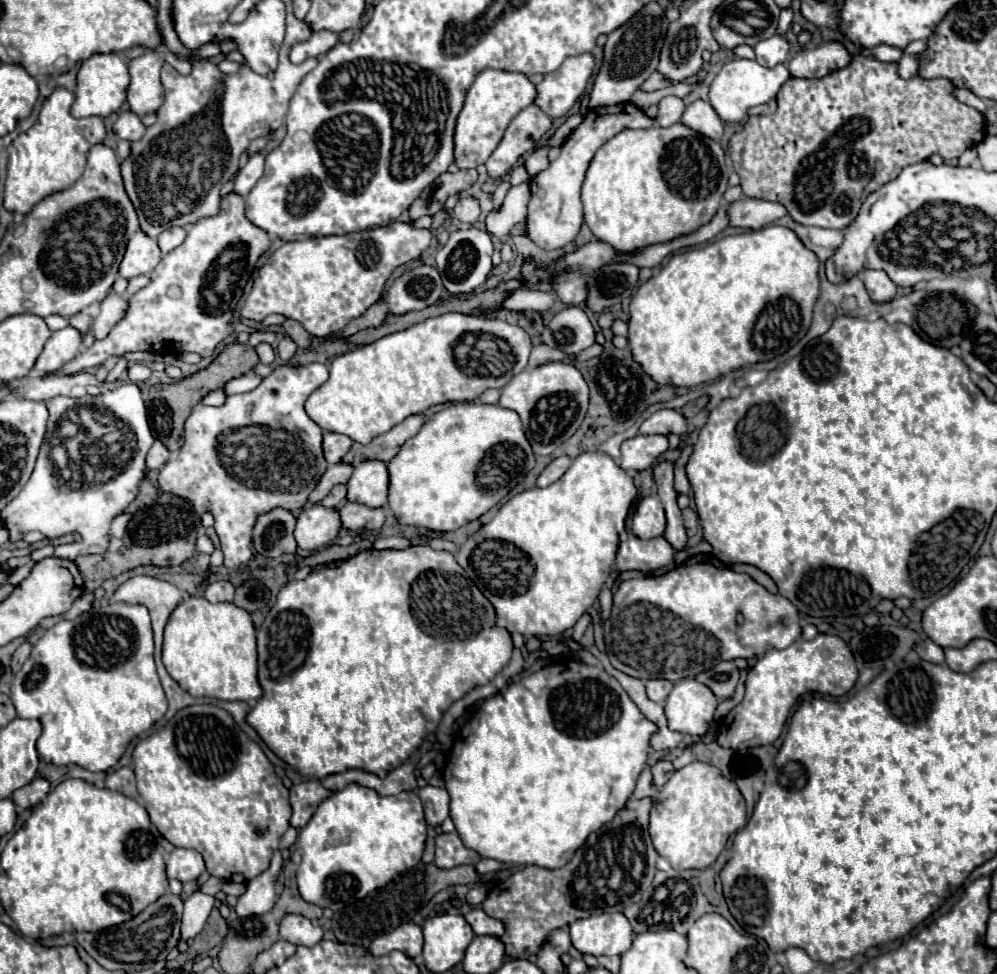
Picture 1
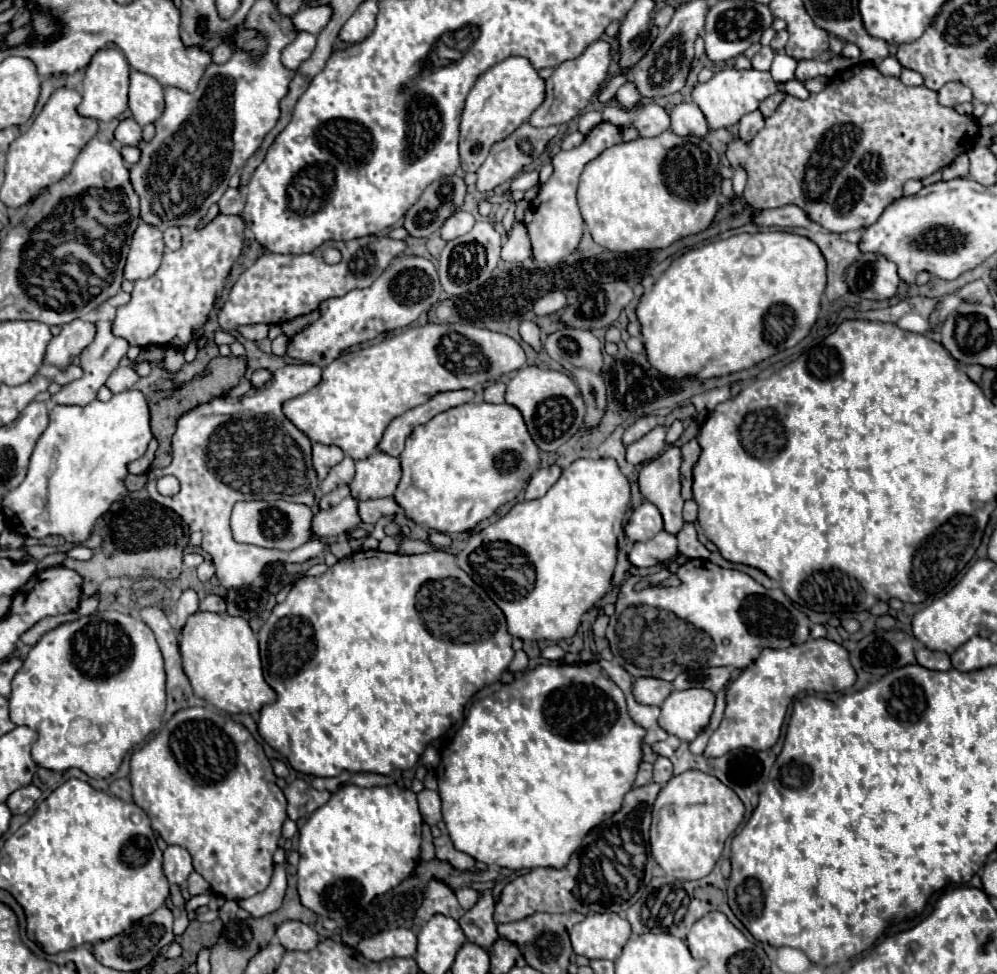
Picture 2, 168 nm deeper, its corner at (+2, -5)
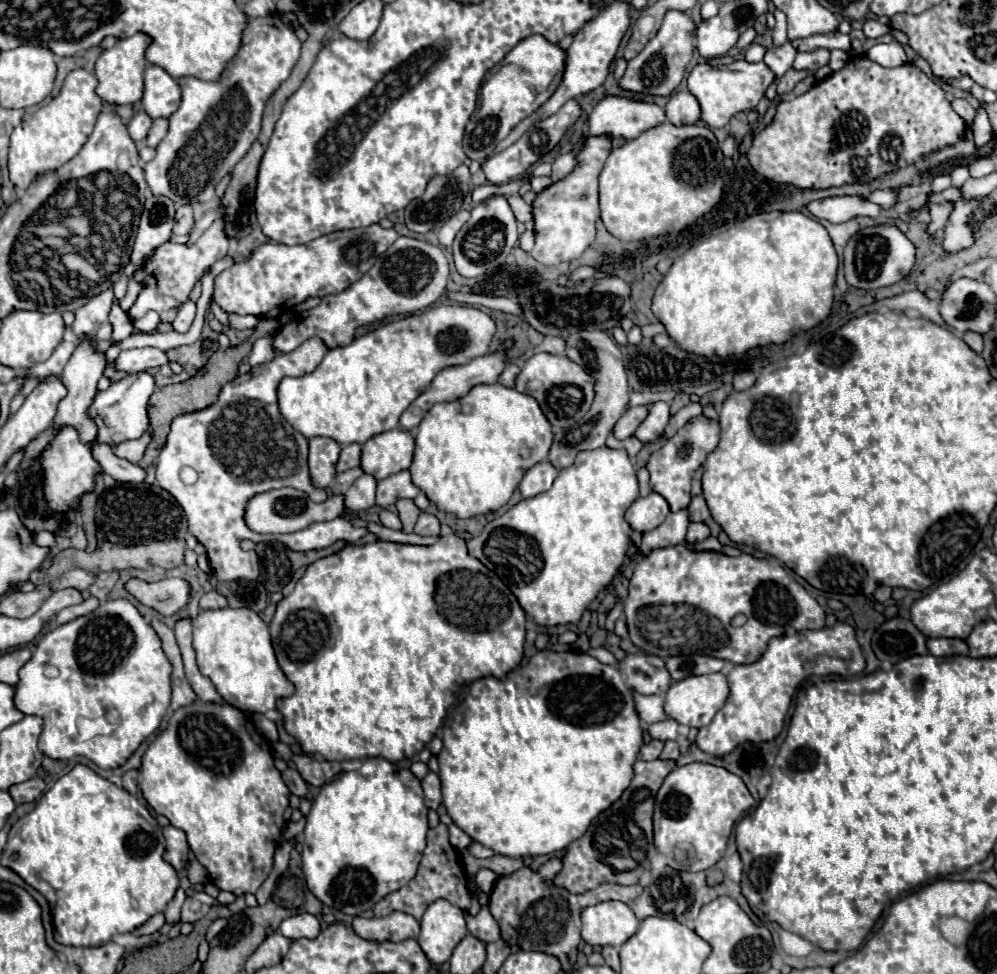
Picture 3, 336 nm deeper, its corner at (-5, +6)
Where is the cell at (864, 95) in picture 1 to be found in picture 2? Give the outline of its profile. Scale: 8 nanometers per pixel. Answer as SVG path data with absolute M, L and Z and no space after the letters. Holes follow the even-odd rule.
M857 64L829 80L825 90L811 94L807 100L787 96L779 108L765 118L765 126L751 144L741 140L729 144L727 158L733 168L743 166L747 170L745 200L755 210L797 204L813 222L841 234L871 226L891 202L901 198L907 180L921 180L949 166L959 154L973 148L975 142L971 140L977 132L977 120L941 106L937 92L925 86L905 86L899 78L883 76L875 66Z

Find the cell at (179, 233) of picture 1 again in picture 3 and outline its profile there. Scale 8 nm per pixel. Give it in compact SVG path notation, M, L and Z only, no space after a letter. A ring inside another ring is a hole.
M182 205L178 207L176 211L176 223L174 223L174 235L186 235L194 225L194 219L192 219L192 209L188 205Z

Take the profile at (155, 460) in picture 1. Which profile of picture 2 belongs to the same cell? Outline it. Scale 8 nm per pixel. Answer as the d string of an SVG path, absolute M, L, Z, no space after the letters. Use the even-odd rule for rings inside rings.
M153 438L153 440L149 442L147 452L145 452L145 454L143 454L139 460L133 460L133 462L129 462L129 464L127 464L129 474L143 474L143 472L147 472L147 470L149 470L149 464L153 462L155 450L157 450L157 440Z

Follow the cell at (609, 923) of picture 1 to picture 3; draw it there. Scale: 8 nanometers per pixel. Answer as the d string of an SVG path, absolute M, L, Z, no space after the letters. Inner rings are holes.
M604 901L582 911L582 939L588 945L620 947L636 929L638 919L622 901Z

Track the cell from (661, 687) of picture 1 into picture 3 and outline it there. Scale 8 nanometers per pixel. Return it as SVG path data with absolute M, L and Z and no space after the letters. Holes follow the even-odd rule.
M628 655L618 667L624 673L626 683L642 695L664 695L672 681L664 661L654 655Z

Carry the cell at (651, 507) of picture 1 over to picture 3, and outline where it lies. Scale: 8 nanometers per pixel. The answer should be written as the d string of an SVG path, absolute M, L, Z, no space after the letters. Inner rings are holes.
M650 493L648 497L638 497L626 511L626 521L630 527L638 533L656 529L666 515L670 513L670 507L666 499L658 493Z

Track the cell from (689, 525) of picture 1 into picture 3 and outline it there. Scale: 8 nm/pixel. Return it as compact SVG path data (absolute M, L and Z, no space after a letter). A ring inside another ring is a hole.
M690 523L686 541L688 541L688 543L700 543L700 541L704 541L708 535L710 535L710 529L706 527L706 523Z

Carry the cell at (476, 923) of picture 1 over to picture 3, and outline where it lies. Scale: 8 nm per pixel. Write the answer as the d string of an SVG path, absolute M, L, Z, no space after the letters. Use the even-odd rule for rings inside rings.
M482 905L482 909L478 911L478 915L466 913L466 923L468 923L468 931L474 937L478 937L480 941L484 941L484 943L500 939L500 925L492 917L488 905Z

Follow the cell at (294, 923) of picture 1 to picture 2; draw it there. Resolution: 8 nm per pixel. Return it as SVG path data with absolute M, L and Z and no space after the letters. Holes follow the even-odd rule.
M289 920L277 928L277 942L285 950L313 950L313 946L319 942L319 936L311 926Z

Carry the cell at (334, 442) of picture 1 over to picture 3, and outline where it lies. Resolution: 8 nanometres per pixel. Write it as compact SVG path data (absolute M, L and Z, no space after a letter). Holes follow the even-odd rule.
M312 437L310 439L310 455L308 455L308 465L310 465L310 477L316 487L326 489L334 477L334 465L340 455L340 445L334 439L324 439L324 437Z

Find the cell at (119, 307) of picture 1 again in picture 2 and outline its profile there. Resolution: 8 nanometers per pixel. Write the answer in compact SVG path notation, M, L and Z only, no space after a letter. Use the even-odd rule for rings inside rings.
M97 322L95 326L97 326L95 340L85 350L81 350L81 354L79 354L79 366L83 370L83 376L79 380L73 380L73 382L61 386L61 390L51 396L53 404L63 404L63 406L79 404L79 406L83 406L83 404L93 402L97 398L97 390L105 384L105 380L109 378L109 374L119 366L119 360L127 354L129 342L125 342L123 338L113 336L111 322Z

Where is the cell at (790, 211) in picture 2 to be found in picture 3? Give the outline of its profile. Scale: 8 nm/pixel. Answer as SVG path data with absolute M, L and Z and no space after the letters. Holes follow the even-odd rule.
M826 197L808 203L806 209L814 217L826 219L830 223L844 223L858 215L868 215L868 217L880 215L880 207L864 197Z

